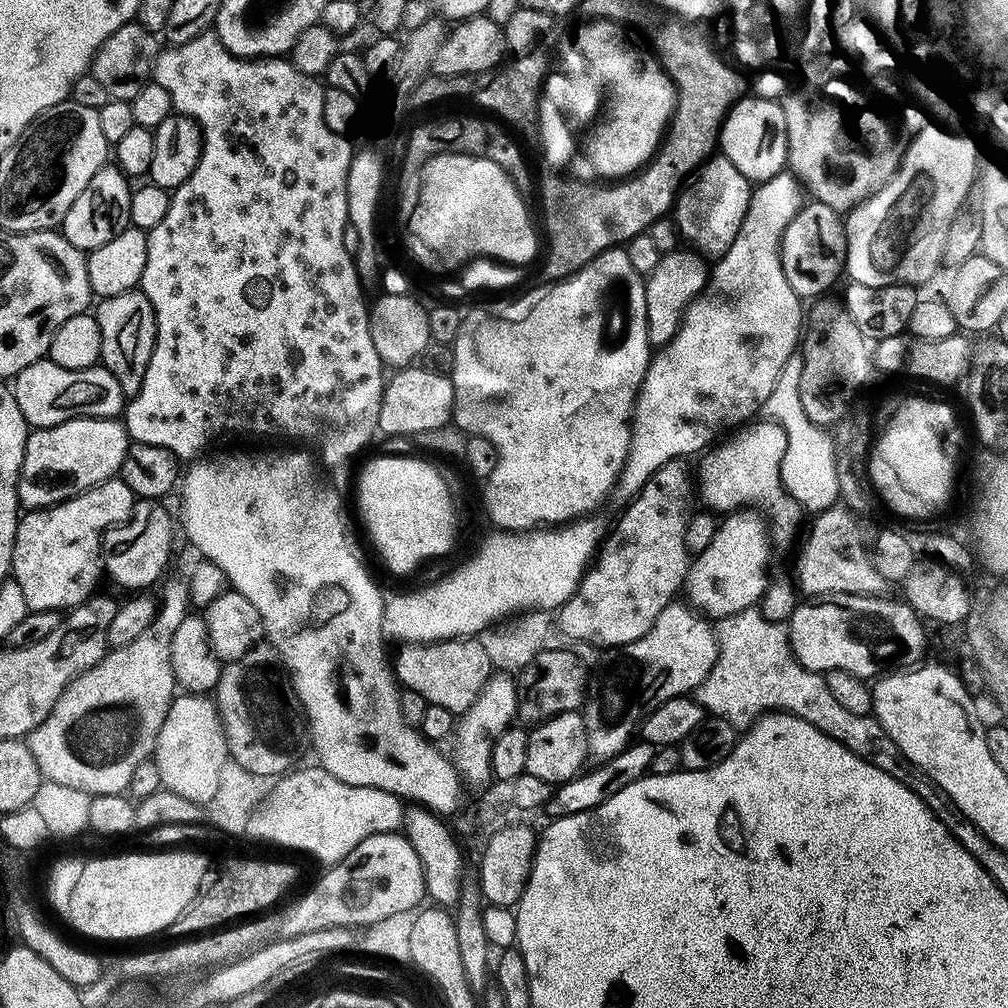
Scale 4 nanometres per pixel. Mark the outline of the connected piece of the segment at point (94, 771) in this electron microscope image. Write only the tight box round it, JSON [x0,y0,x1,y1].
[32,614,181,798]

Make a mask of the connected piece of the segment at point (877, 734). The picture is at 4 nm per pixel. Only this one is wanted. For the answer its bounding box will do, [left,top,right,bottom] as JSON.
[706,610,997,860]

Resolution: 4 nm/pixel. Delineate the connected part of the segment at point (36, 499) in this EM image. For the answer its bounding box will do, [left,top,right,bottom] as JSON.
[22,420,129,513]

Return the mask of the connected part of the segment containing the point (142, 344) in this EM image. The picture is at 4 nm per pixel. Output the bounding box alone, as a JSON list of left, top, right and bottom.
[95,286,156,397]

